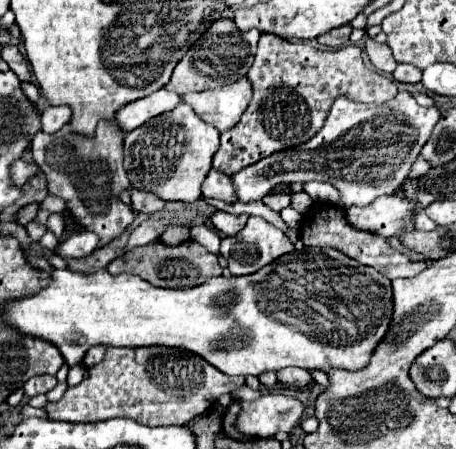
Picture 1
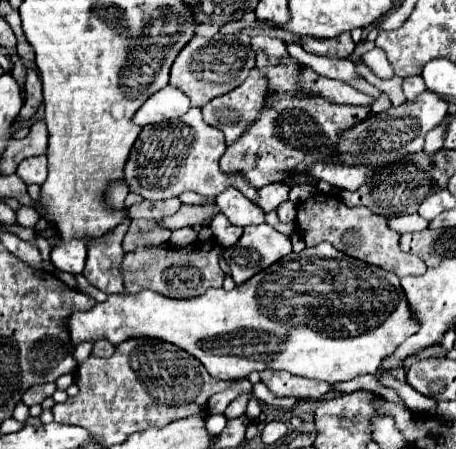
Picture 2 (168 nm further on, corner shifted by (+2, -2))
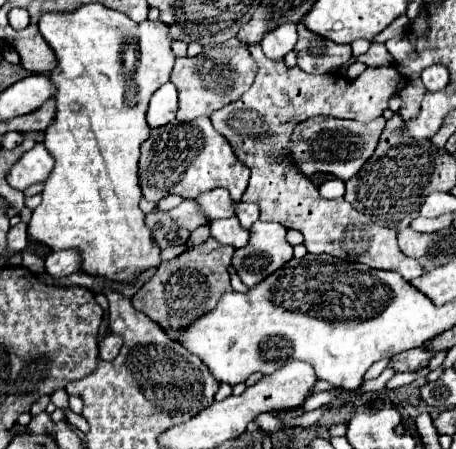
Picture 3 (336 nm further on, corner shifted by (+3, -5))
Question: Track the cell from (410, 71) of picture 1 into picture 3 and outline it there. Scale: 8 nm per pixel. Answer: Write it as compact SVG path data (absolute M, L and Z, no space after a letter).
M410 80L406 84L406 90L400 92L400 100L402 100L402 106L400 106L400 116L404 120L410 120L414 116L418 116L420 112L420 102L422 102L422 96L424 96L426 88L420 80Z

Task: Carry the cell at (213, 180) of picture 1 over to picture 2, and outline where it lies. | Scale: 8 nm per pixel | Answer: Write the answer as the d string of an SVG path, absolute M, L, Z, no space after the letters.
M229 187L221 195L217 195L217 205L221 213L227 215L227 219L237 225L237 227L247 227L247 225L259 225L265 221L265 213L261 207L251 203L247 197L237 193L237 189Z

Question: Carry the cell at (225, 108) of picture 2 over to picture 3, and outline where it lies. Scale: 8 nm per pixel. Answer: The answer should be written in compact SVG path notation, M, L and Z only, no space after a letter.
M248 46L258 64L254 84L236 102L212 112L210 120L232 146L236 158L250 168L250 184L242 202L254 202L260 208L260 220L278 222L286 228L304 234L304 246L312 254L332 254L342 260L354 260L378 270L394 270L404 280L414 280L424 274L422 266L398 250L396 230L374 224L366 214L352 208L344 198L324 200L308 178L304 178L288 162L280 162L280 154L288 154L292 126L324 114L339 119L372 122L388 108L388 98L406 86L406 78L394 66L366 68L356 80L346 80L338 74L308 74L298 66L288 68L284 60L272 62L262 54L262 46Z

